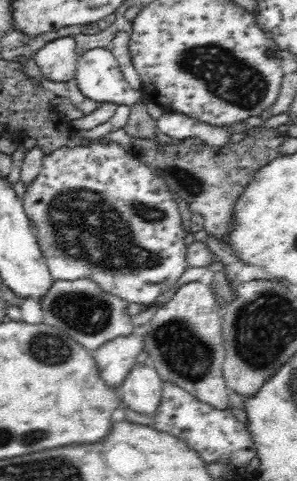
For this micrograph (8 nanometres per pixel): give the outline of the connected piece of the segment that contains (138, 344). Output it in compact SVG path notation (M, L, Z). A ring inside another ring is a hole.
M144 332L115 337L94 351L102 376L114 386L122 385L142 352L145 352Z

